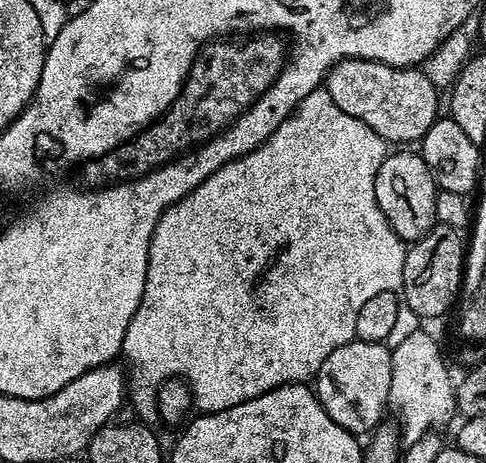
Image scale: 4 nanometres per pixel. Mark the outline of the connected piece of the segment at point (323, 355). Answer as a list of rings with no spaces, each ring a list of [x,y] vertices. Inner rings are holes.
[[[327,87],[315,88],[292,115],[287,116],[274,134],[252,152],[239,156],[236,160],[226,162],[210,178],[206,178],[190,194],[183,196],[177,204],[171,204],[158,218],[154,234],[150,238],[150,254],[146,266],[146,286],[142,290],[142,302],[126,326],[126,338],[122,349],[123,359],[128,359],[130,375],[126,388],[130,393],[130,404],[136,407],[137,417],[155,417],[156,389],[164,380],[176,377],[187,384],[191,392],[191,403],[201,413],[221,412],[230,406],[238,406],[255,396],[261,396],[280,384],[304,382],[315,377],[317,370],[338,350],[338,346],[348,344],[356,339],[358,314],[374,294],[383,292],[399,293],[404,287],[404,263],[408,248],[405,241],[390,226],[386,214],[376,201],[374,184],[368,184],[368,160],[356,160],[356,121],[350,118],[346,110],[340,110],[334,104],[334,98]]]

